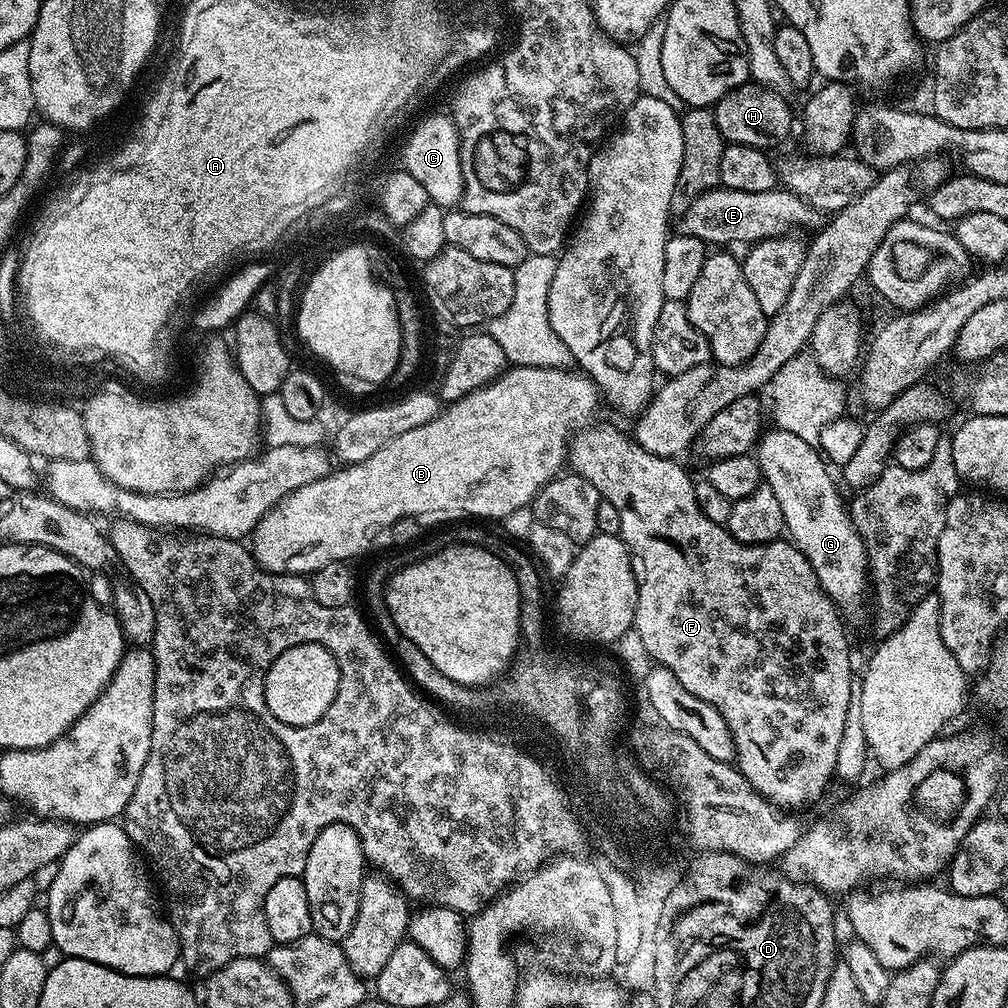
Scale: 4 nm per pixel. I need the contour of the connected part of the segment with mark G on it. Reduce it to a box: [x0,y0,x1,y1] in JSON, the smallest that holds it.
[754,427,870,604]

